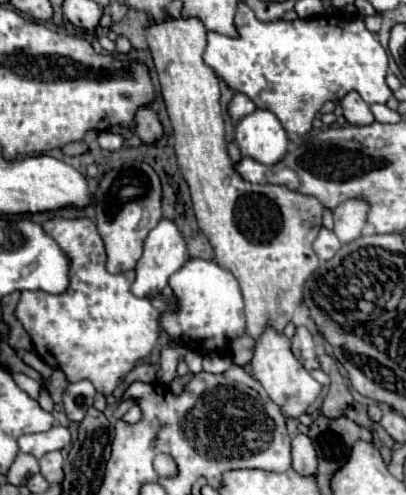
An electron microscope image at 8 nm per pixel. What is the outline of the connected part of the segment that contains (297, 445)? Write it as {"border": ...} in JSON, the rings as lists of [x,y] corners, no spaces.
{"border":[[[307,434],[293,438],[293,468],[299,474],[313,474],[317,470],[317,452]]]}

